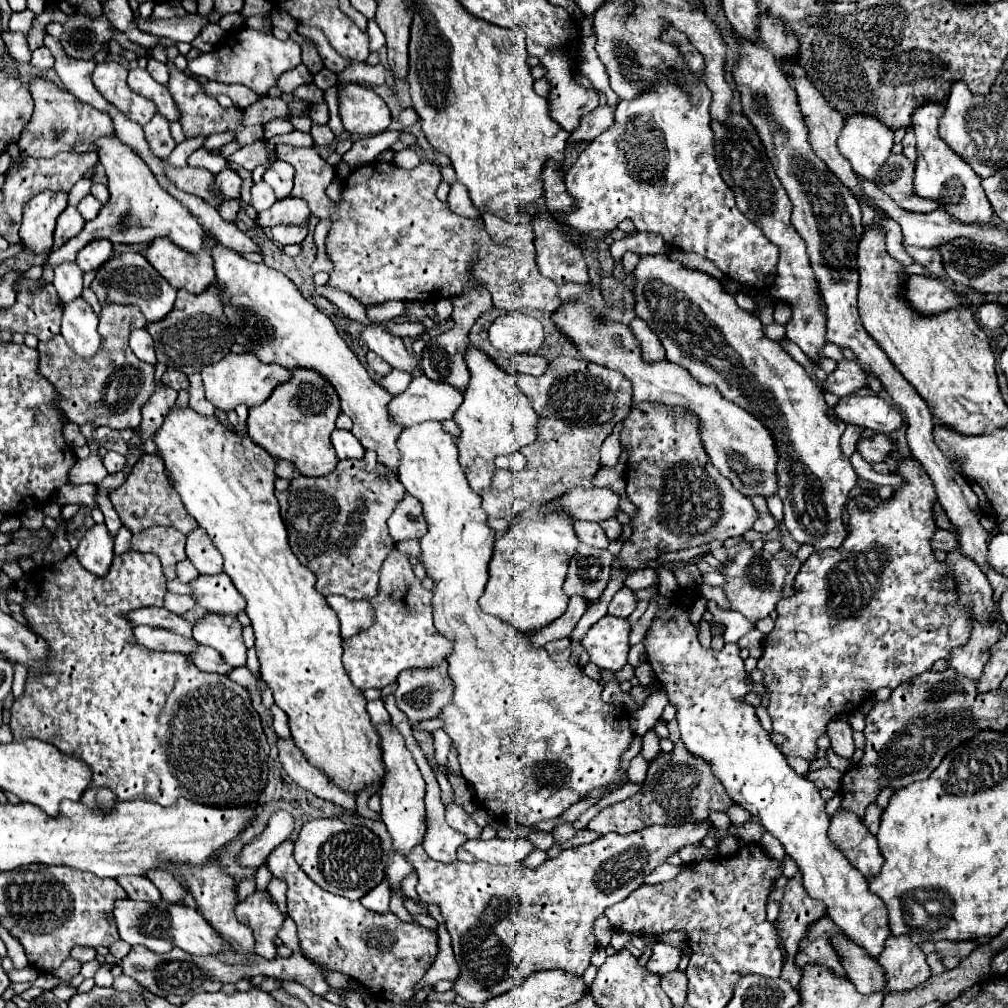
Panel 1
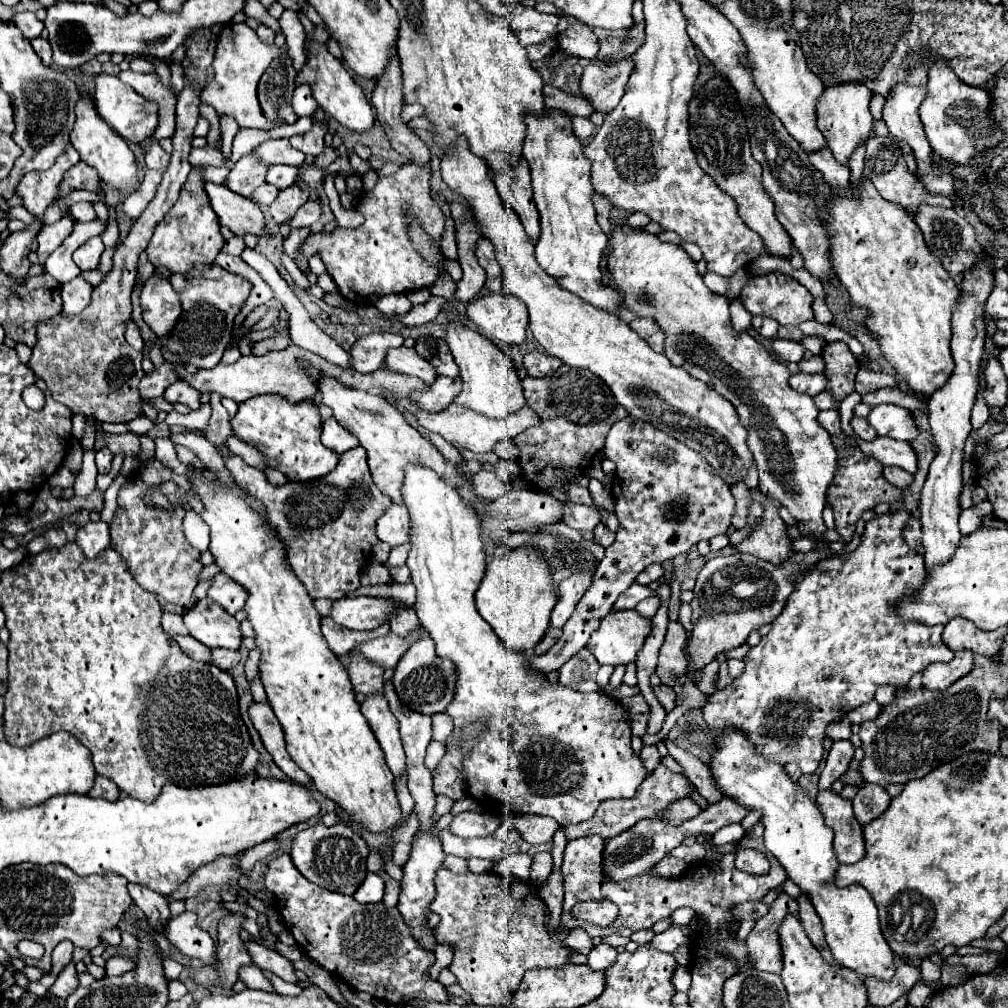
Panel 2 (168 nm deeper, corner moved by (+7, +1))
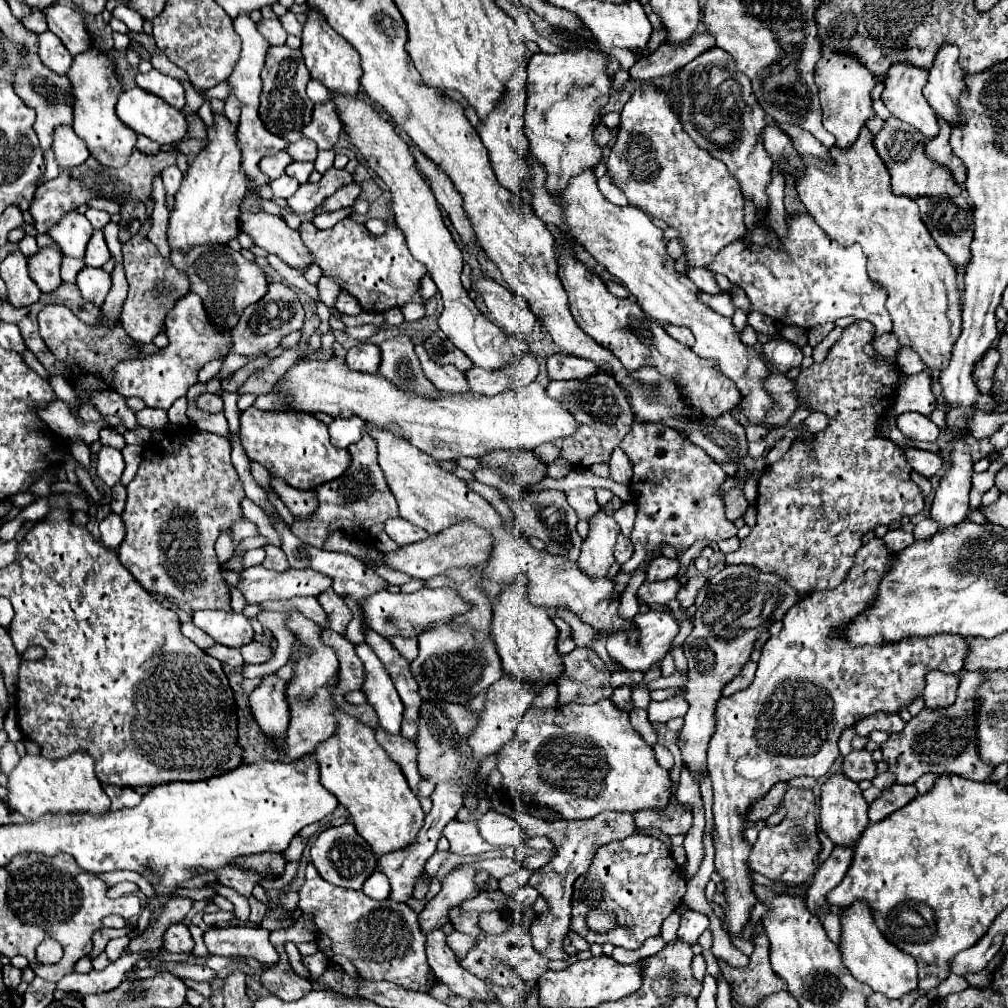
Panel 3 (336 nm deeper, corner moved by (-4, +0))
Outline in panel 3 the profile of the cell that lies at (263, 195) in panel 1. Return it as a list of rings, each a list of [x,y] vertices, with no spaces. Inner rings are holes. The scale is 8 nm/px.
[[[283,175],[283,177],[275,179],[275,181],[271,181],[269,185],[271,185],[271,189],[273,189],[275,197],[281,197],[281,199],[291,197],[291,195],[293,195],[293,193],[299,189],[299,183],[297,183],[295,179],[287,177],[287,175]]]

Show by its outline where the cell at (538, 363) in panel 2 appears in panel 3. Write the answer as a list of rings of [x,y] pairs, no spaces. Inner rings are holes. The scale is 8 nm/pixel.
[[[555,353],[547,359],[549,379],[585,379],[599,369],[587,359],[579,359],[565,353]]]

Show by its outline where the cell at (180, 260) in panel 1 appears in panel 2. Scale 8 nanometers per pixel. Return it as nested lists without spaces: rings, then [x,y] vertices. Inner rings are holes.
[[[194,166],[188,174],[188,180],[180,192],[178,202],[172,206],[172,210],[162,218],[162,222],[156,224],[156,230],[148,244],[148,260],[154,266],[164,266],[170,272],[186,272],[194,266],[194,262],[200,264],[212,264],[218,256],[218,252],[224,246],[224,238],[220,234],[220,220],[216,218],[208,194],[204,192],[206,180],[202,178],[202,168]]]

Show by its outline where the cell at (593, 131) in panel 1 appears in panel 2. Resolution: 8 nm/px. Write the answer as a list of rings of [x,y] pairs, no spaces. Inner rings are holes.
[[[630,58],[610,66],[596,62],[584,68],[580,88],[596,112],[608,114],[610,110],[614,110],[624,94],[624,86],[632,70],[634,62]]]

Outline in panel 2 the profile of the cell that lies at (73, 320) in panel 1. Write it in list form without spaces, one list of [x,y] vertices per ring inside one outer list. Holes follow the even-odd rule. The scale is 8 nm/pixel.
[[[76,276],[74,280],[62,284],[62,300],[64,300],[64,314],[76,314],[82,312],[90,304],[92,284],[86,282],[82,276]]]

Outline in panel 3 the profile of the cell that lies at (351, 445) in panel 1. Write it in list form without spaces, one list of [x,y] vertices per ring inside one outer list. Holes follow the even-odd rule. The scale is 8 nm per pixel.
[[[351,417],[351,419],[335,419],[329,425],[329,435],[331,435],[331,443],[339,449],[347,449],[349,445],[353,445],[355,441],[361,439],[363,435],[363,425],[365,421],[359,417]]]

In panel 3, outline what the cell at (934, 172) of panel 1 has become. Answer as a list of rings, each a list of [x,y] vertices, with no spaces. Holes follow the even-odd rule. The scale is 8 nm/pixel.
[[[895,63],[887,73],[885,91],[883,91],[881,99],[883,99],[885,107],[891,111],[891,115],[901,119],[903,123],[909,123],[911,127],[921,131],[927,141],[931,141],[931,139],[935,139],[935,135],[939,135],[939,123],[937,123],[937,117],[931,111],[931,107],[923,95],[923,87],[927,85],[927,75],[929,75],[927,71],[917,69],[909,63]]]

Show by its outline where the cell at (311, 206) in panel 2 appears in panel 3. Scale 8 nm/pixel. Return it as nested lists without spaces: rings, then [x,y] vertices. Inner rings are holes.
[[[353,181],[353,183],[349,183],[349,185],[341,187],[341,189],[339,189],[337,193],[333,193],[331,197],[327,197],[321,207],[323,207],[325,213],[339,211],[339,209],[343,209],[343,207],[351,207],[351,205],[357,201],[359,193],[361,193],[361,187],[359,187],[359,183]]]

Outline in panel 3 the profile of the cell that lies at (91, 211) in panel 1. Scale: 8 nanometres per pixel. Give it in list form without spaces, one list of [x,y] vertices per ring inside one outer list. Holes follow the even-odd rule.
[[[87,209],[85,217],[91,221],[91,225],[93,225],[95,229],[103,229],[103,227],[109,223],[109,219],[111,219],[109,213],[99,211],[99,209]]]

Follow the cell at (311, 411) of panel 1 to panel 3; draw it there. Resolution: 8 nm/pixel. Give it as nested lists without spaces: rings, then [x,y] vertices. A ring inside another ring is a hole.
[[[249,407],[241,413],[241,445],[251,461],[261,463],[291,487],[305,491],[337,479],[351,463],[351,453],[347,449],[333,447],[327,425],[311,413],[261,411]]]

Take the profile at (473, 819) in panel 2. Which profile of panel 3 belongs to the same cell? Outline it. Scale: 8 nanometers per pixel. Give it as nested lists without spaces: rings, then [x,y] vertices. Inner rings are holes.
[[[489,811],[485,815],[481,815],[477,821],[477,829],[481,833],[481,837],[497,847],[507,847],[507,845],[521,845],[527,837],[521,829],[521,825],[503,813],[497,811]]]

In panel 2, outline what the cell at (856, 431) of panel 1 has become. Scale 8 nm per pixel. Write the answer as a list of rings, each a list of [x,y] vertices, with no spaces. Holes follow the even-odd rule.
[[[854,416],[852,418],[852,422],[850,422],[850,426],[854,428],[854,432],[856,432],[856,436],[858,438],[862,438],[862,440],[874,440],[878,434],[876,434],[876,430],[868,424],[868,420],[866,418],[858,418],[858,416]]]

